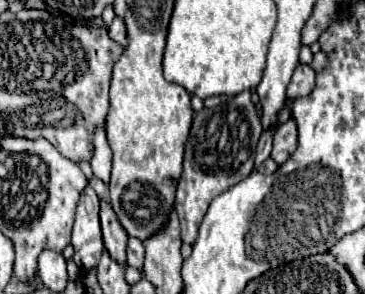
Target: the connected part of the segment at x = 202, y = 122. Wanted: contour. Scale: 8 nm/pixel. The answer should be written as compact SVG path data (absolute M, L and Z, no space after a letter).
M244 91L232 97L228 103L222 103L214 109L202 109L194 115L184 153L184 173L176 191L174 207L180 219L184 243L196 241L200 221L204 219L210 201L254 171L254 155L260 133L262 121L250 99L250 91Z

